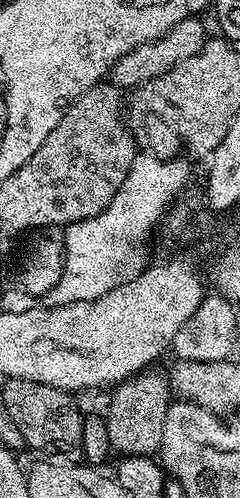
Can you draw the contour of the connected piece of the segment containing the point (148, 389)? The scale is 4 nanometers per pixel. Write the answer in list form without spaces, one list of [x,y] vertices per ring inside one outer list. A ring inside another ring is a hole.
[[[145,370],[129,376],[111,389],[108,412],[104,416],[112,452],[121,457],[155,457],[162,446],[162,429],[166,426],[166,410],[170,403],[170,385],[163,371]]]

